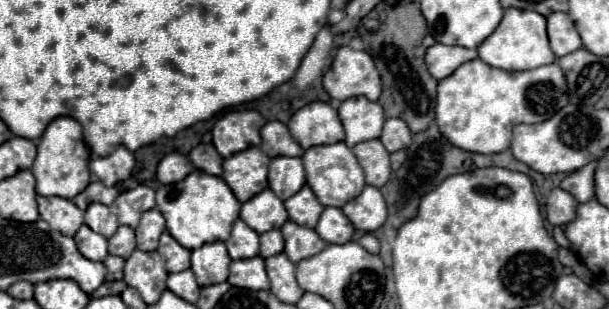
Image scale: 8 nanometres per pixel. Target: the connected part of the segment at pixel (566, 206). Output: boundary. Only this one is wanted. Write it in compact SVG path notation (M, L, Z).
M553 189L547 197L547 221L551 225L567 225L577 217L577 201L563 189Z

